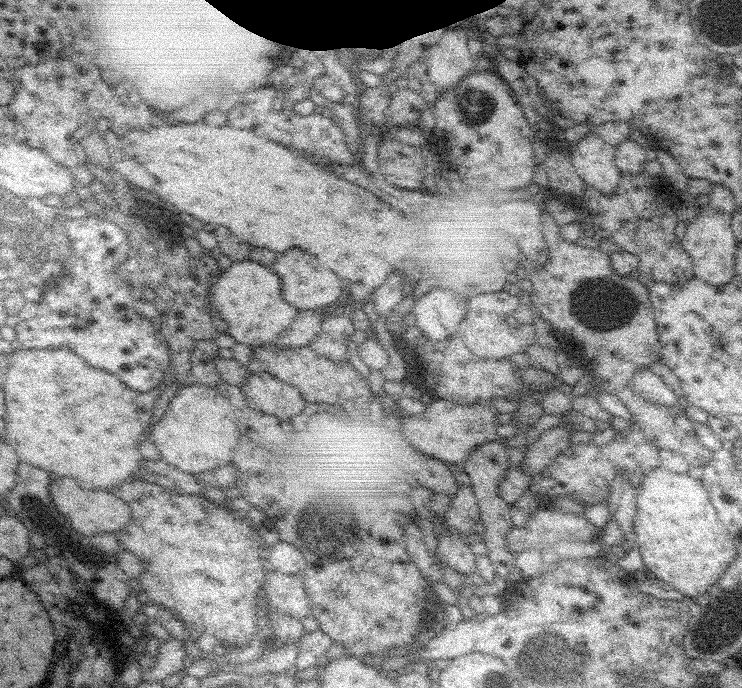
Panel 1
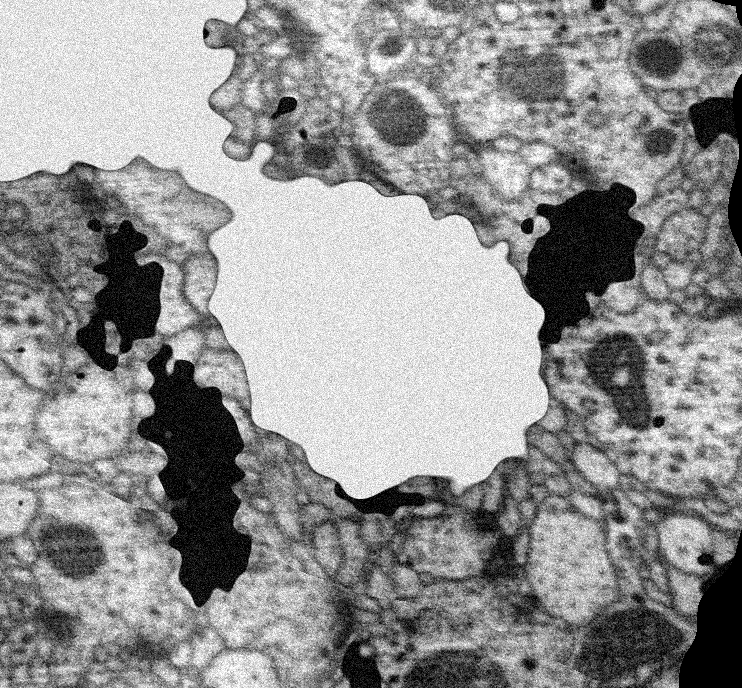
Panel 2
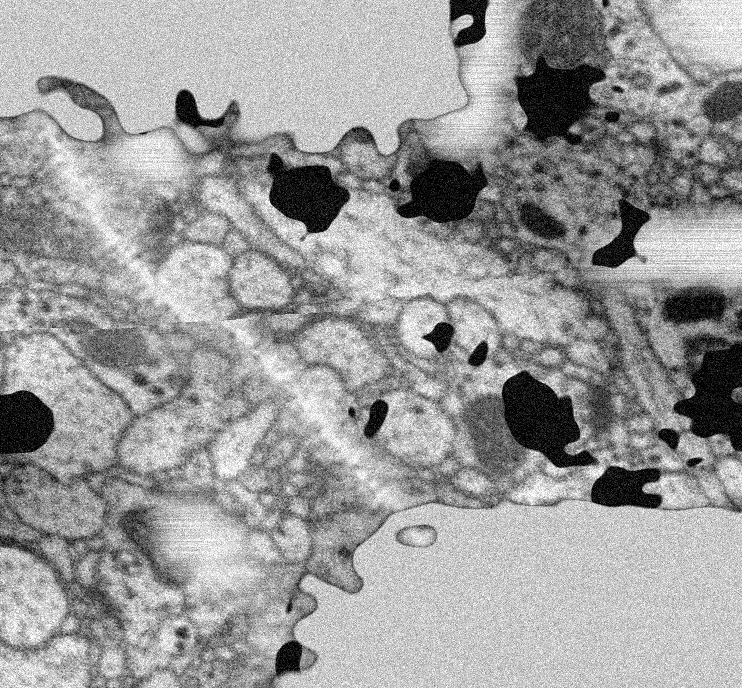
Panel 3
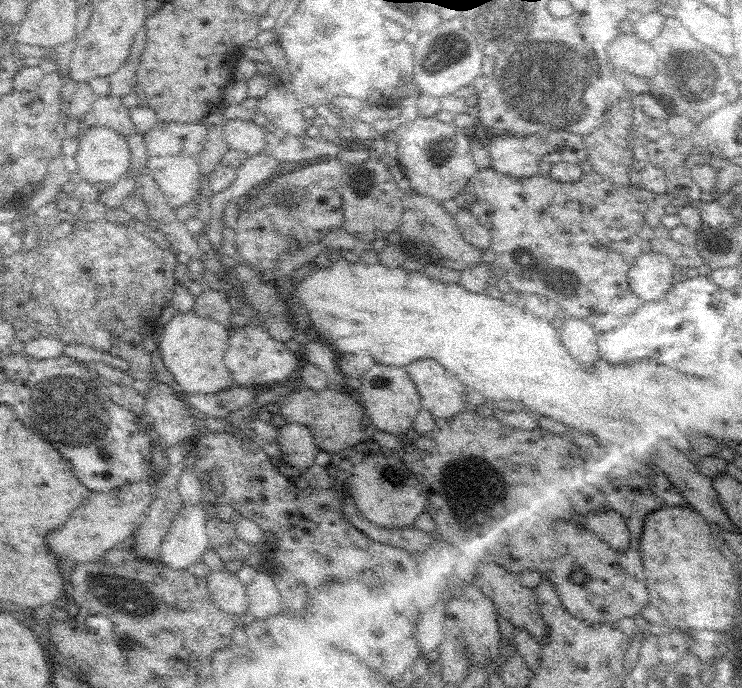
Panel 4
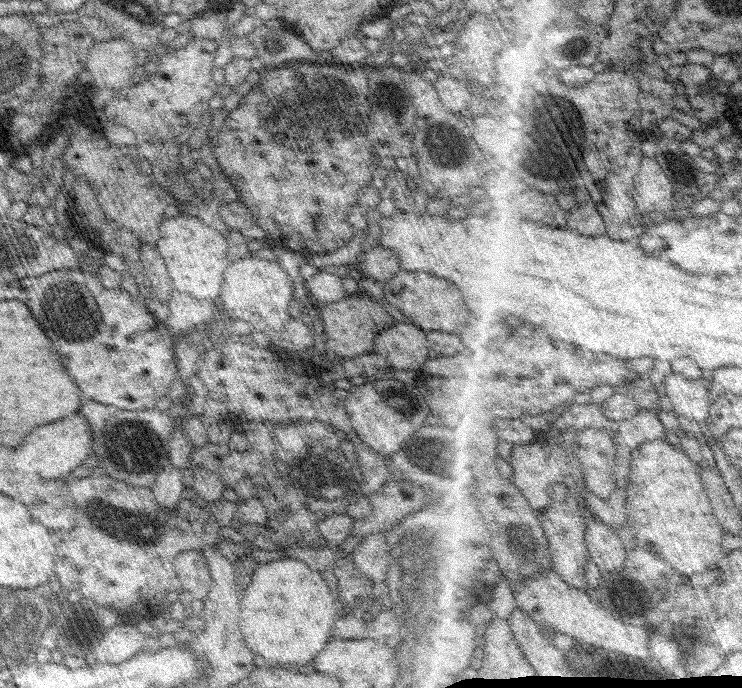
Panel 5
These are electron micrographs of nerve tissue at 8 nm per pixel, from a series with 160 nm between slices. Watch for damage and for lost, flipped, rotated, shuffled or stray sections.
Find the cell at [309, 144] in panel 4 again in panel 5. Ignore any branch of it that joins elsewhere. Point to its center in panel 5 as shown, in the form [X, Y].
[277, 47]

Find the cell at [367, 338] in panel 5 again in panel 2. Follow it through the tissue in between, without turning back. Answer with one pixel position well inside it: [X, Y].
[239, 374]

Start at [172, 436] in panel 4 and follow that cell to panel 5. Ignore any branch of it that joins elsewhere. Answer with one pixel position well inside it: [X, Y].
[153, 267]

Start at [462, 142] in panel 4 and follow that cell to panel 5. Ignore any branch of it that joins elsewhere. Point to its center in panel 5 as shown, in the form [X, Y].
[454, 95]

